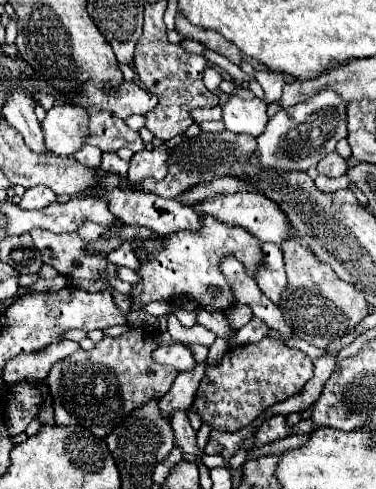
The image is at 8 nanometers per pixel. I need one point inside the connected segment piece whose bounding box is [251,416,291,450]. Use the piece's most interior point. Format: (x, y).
(275, 428)

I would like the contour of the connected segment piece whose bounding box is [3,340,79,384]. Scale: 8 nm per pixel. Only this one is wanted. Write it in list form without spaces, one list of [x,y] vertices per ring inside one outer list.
[[[61,340],[55,344],[49,344],[43,350],[37,352],[27,352],[27,354],[17,354],[11,360],[7,360],[7,364],[3,366],[3,378],[7,384],[13,382],[41,382],[45,380],[45,376],[49,374],[51,366],[77,352],[79,344],[71,342],[71,340]]]

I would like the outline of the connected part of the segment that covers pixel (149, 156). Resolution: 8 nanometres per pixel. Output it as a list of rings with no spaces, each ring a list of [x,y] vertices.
[[[157,146],[155,150],[137,152],[131,158],[131,166],[129,166],[127,176],[131,182],[141,182],[147,176],[161,180],[167,174],[167,160],[169,160],[167,146]]]

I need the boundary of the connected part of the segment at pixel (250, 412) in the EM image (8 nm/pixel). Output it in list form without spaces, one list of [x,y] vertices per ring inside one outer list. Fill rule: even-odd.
[[[263,338],[257,344],[233,346],[215,366],[207,366],[205,376],[195,394],[195,412],[205,424],[219,432],[237,432],[251,424],[261,412],[265,412],[275,402],[283,402],[303,390],[307,380],[313,376],[311,358],[289,348],[277,340]]]

